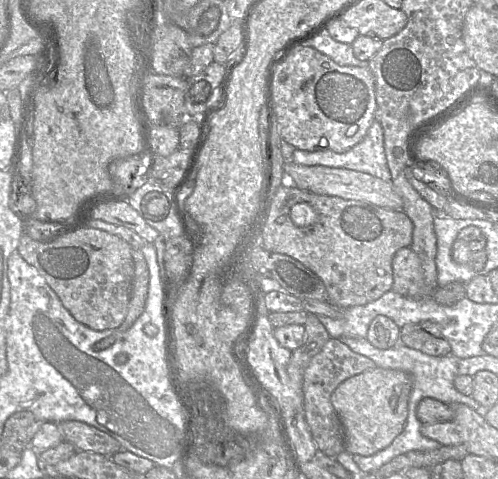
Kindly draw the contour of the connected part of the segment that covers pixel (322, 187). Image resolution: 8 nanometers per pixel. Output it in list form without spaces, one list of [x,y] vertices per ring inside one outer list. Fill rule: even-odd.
[[[293,161],[285,162],[284,172],[288,183],[301,190],[318,195],[336,196],[346,200],[364,201],[383,208],[403,211],[403,201],[395,191],[391,181],[386,182],[369,174],[345,168],[304,166]]]

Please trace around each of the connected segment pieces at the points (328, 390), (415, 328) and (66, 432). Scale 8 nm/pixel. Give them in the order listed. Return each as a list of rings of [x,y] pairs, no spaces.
[[[332,337],[311,358],[303,376],[303,409],[318,451],[335,459],[339,453],[345,450],[344,429],[331,403],[331,394],[344,380],[375,367],[377,366],[371,359],[353,352],[340,339]]]
[[[433,321],[405,324],[400,327],[404,345],[432,356],[446,356],[451,352],[449,342],[442,337],[442,325]]]
[[[81,421],[58,423],[64,441],[72,443],[77,450],[90,451],[105,456],[123,450],[121,444],[111,435]]]

